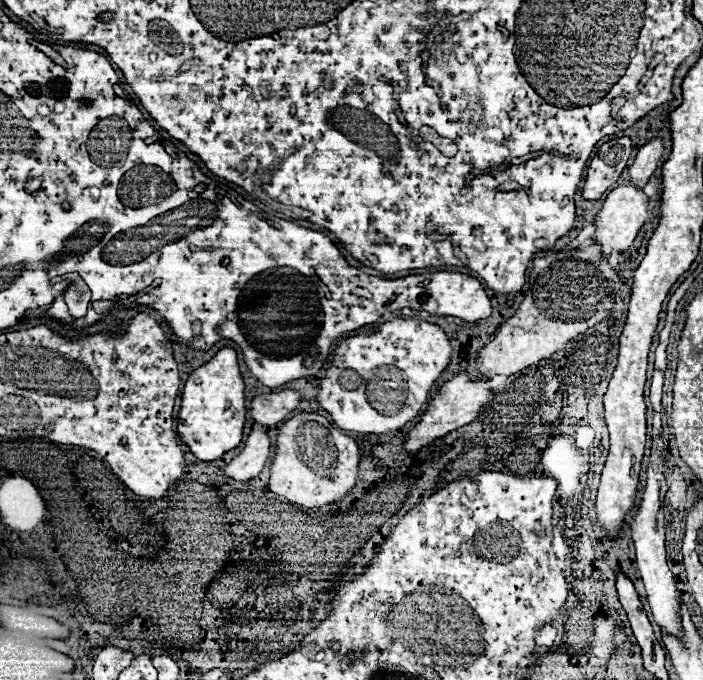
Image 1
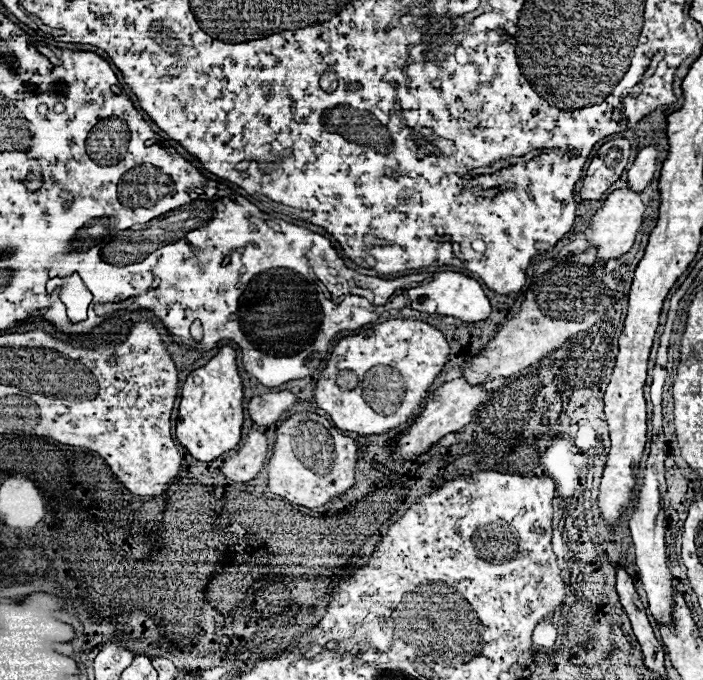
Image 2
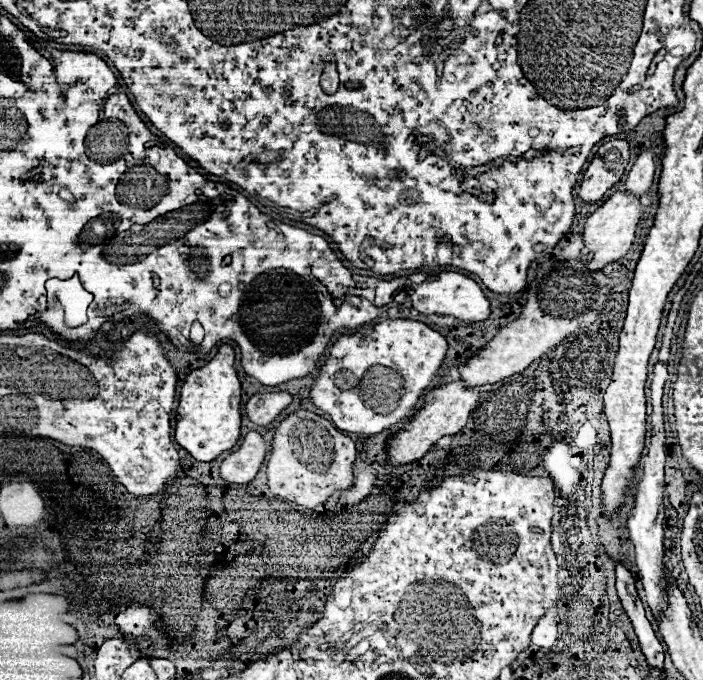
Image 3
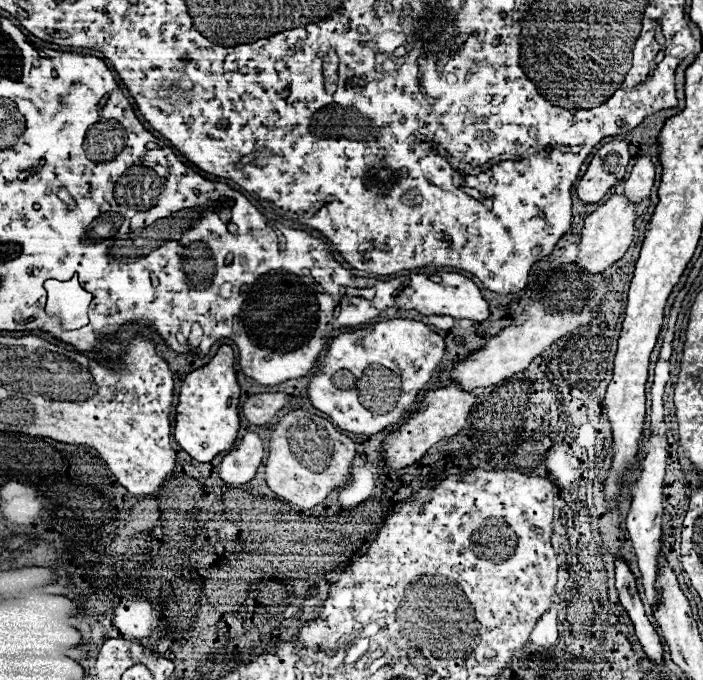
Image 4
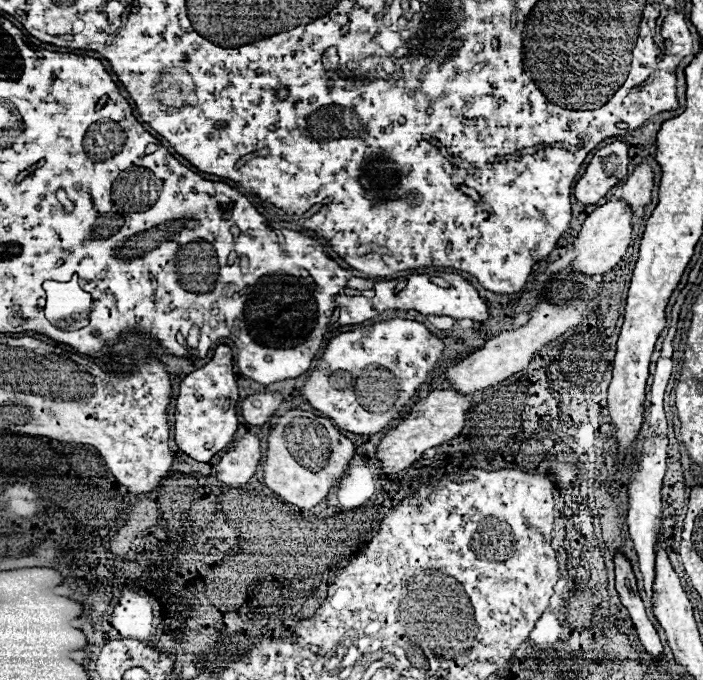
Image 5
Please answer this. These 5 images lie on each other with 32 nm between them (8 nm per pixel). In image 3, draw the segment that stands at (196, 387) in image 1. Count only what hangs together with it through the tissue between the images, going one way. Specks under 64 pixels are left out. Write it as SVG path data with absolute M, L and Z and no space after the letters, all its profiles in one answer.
M220 346L218 354L202 368L188 374L182 384L178 418L176 418L176 442L200 462L212 462L222 452L236 446L242 424L242 386L234 366L232 346Z

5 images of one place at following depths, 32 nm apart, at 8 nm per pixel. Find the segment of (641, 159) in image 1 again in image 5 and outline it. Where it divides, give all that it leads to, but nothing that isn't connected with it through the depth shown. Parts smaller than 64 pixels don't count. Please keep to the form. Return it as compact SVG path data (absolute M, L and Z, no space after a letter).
M644 160L632 170L628 180L624 182L622 200L626 200L634 210L642 210L650 202L652 184L654 184L654 170Z

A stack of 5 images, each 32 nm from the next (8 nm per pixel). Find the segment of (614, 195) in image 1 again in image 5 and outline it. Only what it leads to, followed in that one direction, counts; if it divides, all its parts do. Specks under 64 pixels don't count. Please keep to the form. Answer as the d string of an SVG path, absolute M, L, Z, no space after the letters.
M612 198L604 206L598 206L584 220L584 226L574 242L576 258L572 262L572 268L586 276L596 276L616 266L632 242L632 216L634 216L634 210L622 198Z

